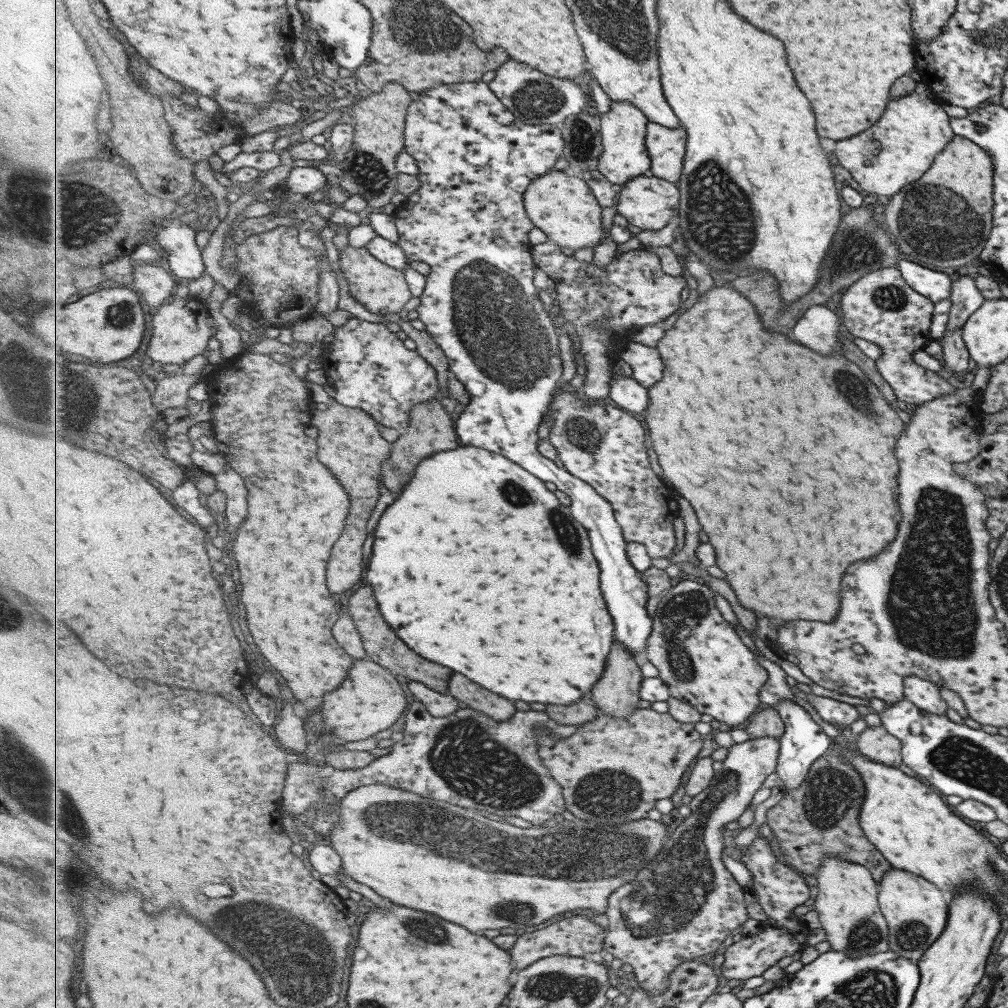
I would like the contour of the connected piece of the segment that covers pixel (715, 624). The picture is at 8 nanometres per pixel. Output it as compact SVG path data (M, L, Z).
M684 579L664 597L654 620L655 628L648 642L647 654L660 671L660 676L670 685L672 696L693 704L704 714L710 714L734 728L742 728L742 724L750 722L750 718L754 718L754 714L762 708L761 692L770 680L770 673L761 664L758 655L744 644L736 627L720 612L716 591L707 583Z

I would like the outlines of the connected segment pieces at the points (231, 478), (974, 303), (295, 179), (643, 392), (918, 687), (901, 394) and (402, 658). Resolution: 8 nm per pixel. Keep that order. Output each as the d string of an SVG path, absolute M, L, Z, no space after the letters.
M228 462L224 472L216 474L216 479L218 479L218 488L227 496L226 520L240 528L250 516L246 480L242 478L242 474L238 474L234 470L234 466L230 462Z
M960 276L957 280L952 282L950 300L952 307L950 308L950 316L948 325L943 336L952 330L958 330L960 326L968 320L974 311L982 306L985 298L975 285L975 280L970 276Z
M310 165L294 167L287 181L294 193L298 193L302 197L317 197L324 192L324 188L328 186L331 179L333 179L331 176Z
M614 374L611 398L617 405L630 413L644 416L650 409L650 394L636 378Z
M906 676L903 688L904 698L930 714L946 714L948 704L939 693L939 688L933 682L928 682L918 676Z
M896 266L872 271L858 279L844 290L840 306L843 325L850 334L880 347L876 368L892 387L897 400L911 408L956 390L945 378L914 362L914 353L932 341L930 325L934 302L908 285Z
M372 586L358 589L358 592L356 592L354 596L351 596L351 598L350 610L354 610L354 620L356 620L357 627L362 633L370 658L379 662L381 666L394 671L396 674L418 680L418 682L423 682L434 690L450 694L450 680L452 680L452 676L454 676L454 670L450 670L450 668L446 668L446 666L440 666L440 664L436 664L436 662L430 662L430 660L426 660L424 656L416 654L416 652L396 634L396 630L388 624L384 613L382 613L380 604L378 604L378 598L376 598L376 592L374 592Z

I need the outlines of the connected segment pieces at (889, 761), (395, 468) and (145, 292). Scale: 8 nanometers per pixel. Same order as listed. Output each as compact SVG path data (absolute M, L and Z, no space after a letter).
M882 725L866 727L859 735L856 746L861 754L874 762L894 768L898 768L903 762L901 742Z
M434 400L424 405L415 407L413 411L413 424L410 429L405 430L396 442L393 443L394 450L390 459L385 463L385 486L400 494L406 490L410 480L416 474L418 464L434 457L436 454L453 451L462 446L461 439L457 433L457 426L452 420L452 414L444 408L440 400Z
M137 263L132 277L149 306L162 308L175 296L180 279L162 263Z

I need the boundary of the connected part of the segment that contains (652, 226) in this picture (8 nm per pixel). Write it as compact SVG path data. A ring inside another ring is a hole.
M646 174L638 176L622 187L618 196L618 212L627 217L635 230L664 230L676 216L681 215L682 190L675 182Z

